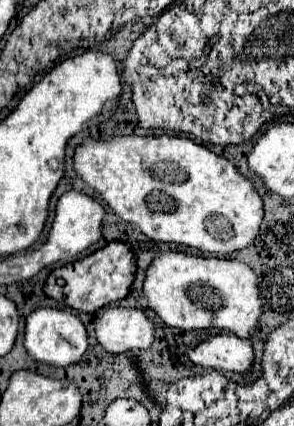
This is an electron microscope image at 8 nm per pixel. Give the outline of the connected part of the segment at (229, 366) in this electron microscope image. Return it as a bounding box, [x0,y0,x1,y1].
[188,333,254,375]

